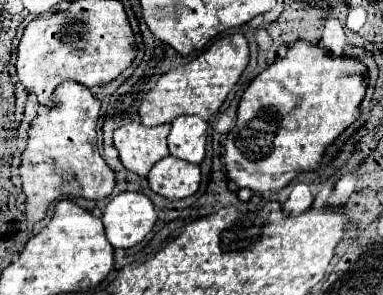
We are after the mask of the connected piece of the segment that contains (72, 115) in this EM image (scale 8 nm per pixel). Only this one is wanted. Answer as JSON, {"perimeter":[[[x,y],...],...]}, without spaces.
{"perimeter":[[[66,81],[56,89],[56,107],[40,113],[28,131],[28,145],[22,153],[20,177],[26,195],[26,219],[36,223],[46,217],[50,203],[66,197],[104,199],[114,189],[114,171],[100,157],[96,147],[96,121],[100,101],[80,83]]]}

